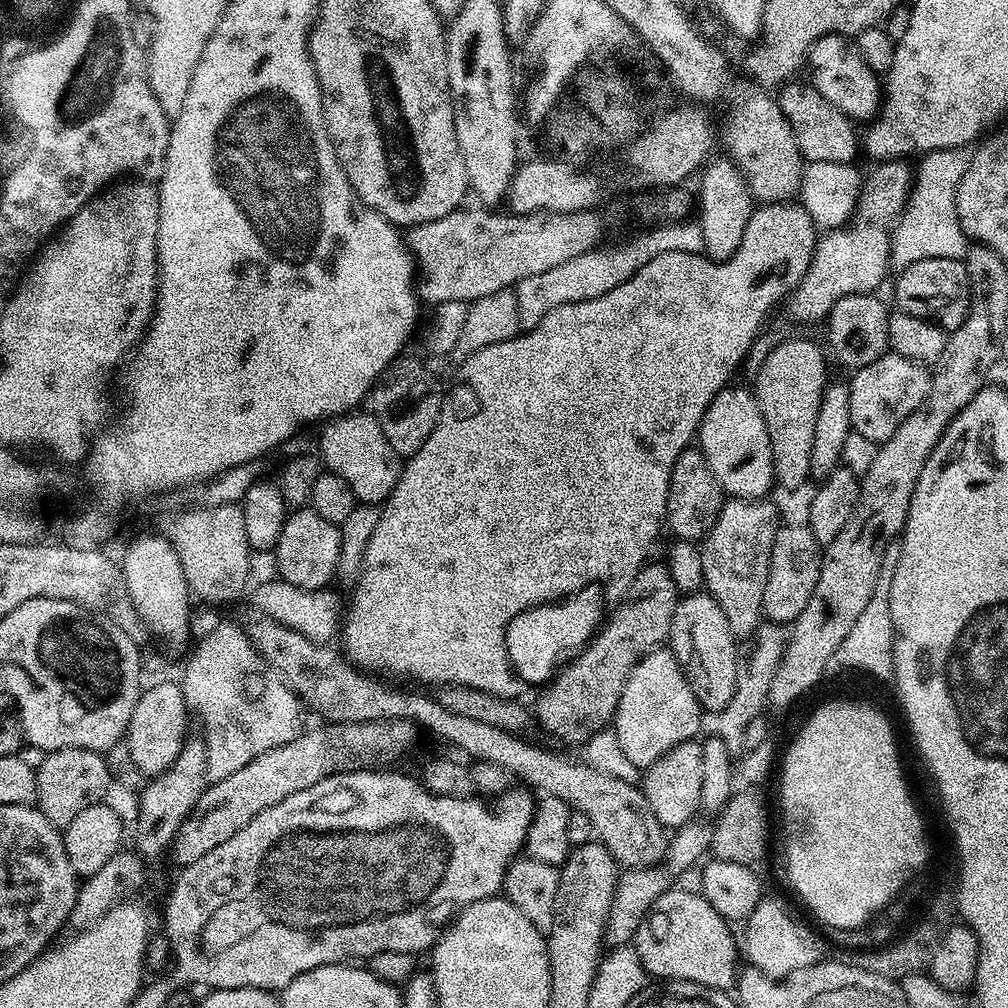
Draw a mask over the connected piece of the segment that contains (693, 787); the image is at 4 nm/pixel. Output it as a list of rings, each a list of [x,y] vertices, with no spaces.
[[[699,739],[687,740],[670,750],[658,762],[647,768],[642,776],[642,791],[650,810],[665,829],[675,830],[687,824],[701,811],[702,798],[702,743]]]

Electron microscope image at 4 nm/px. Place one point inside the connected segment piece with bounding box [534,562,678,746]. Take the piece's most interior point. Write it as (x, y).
(583, 700)

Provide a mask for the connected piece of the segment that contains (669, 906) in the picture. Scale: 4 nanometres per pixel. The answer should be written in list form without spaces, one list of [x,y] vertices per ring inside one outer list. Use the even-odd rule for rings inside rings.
[[[679,886],[673,887],[666,894],[662,894],[662,898],[658,898],[658,902],[654,902],[654,906],[646,914],[646,918],[642,918],[642,922],[638,926],[636,935],[634,937],[634,947],[641,959],[641,964],[645,968],[647,975],[652,978],[663,978],[665,981],[669,980],[685,980],[686,982],[694,982],[701,984],[707,988],[718,988],[721,990],[728,990],[735,985],[738,979],[738,967],[736,968],[736,952],[738,956],[738,940],[732,937],[729,921],[722,918],[722,914],[718,914],[718,910],[714,910],[714,906],[710,906],[710,902],[699,891],[683,892]]]

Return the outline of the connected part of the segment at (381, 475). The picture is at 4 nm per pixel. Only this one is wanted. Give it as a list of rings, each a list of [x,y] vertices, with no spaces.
[[[371,411],[346,412],[327,421],[321,428],[324,429],[320,432],[318,456],[323,467],[342,478],[342,482],[346,482],[350,490],[354,490],[361,505],[383,505],[400,477],[402,457],[394,450],[394,446],[390,446],[390,442],[386,442],[386,434],[382,434],[382,426],[378,426]]]

